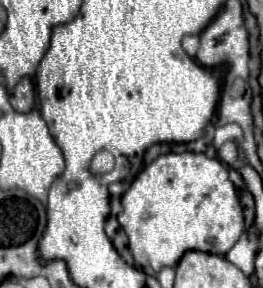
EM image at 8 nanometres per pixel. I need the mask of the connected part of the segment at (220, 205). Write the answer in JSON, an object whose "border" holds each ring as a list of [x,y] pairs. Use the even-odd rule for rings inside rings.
{"border":[[[171,152],[153,160],[147,168],[143,168],[143,172],[131,184],[131,188],[123,194],[121,204],[123,204],[123,212],[119,214],[119,224],[127,232],[133,258],[137,266],[141,268],[149,266],[155,272],[159,272],[165,266],[177,266],[183,254],[189,250],[217,252],[219,256],[225,256],[229,248],[245,232],[243,206],[237,188],[229,180],[227,168],[219,160],[207,158],[205,154],[197,154],[197,152],[183,152],[183,154]],[[207,238],[215,238],[215,246],[209,246]]]}

